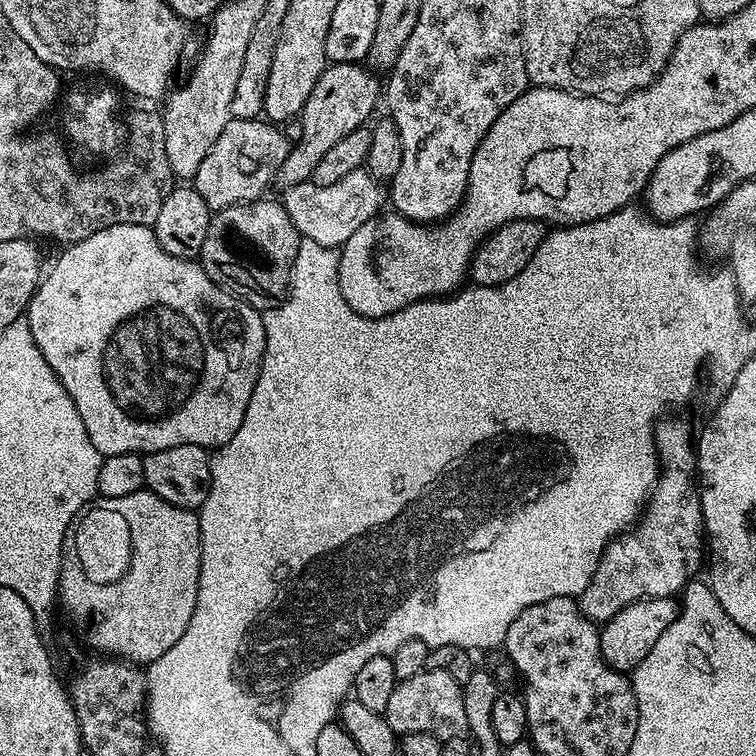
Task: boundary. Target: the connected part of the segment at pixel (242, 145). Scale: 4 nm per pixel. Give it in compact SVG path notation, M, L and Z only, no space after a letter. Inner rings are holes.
M264 118L255 120L237 120L226 122L226 130L218 134L218 142L210 146L210 154L198 166L198 174L194 177L194 187L202 194L202 202L212 212L220 212L235 204L250 204L259 200L264 192L275 181L282 162L286 162L286 154L290 140L280 133L277 125Z

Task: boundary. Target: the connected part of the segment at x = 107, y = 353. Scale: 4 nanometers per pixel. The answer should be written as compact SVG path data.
M106 226L106 230L98 230L98 234L82 238L82 242L69 244L61 252L64 253L53 262L52 269L43 273L32 301L28 304L26 319L38 350L42 350L42 358L50 362L50 370L54 370L66 394L70 394L82 418L82 426L86 426L86 434L90 434L90 442L94 442L101 456L127 452L147 454L170 450L174 446L198 446L215 450L230 442L238 426L242 426L242 418L246 418L246 406L250 406L250 394L254 394L254 382L258 382L264 357L263 315L251 308L245 300L239 300L232 292L218 287L206 274L203 264L195 259L178 258L162 250L155 231L149 226Z

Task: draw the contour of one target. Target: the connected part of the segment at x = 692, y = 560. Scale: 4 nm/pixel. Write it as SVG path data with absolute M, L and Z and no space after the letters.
M664 418L657 423L656 455L660 461L660 475L656 478L656 486L644 505L639 520L626 532L620 533L604 547L602 558L590 578L584 593L578 597L582 614L597 626L602 626L618 610L626 610L639 600L650 598L676 598L683 593L689 584L697 579L696 571L706 560L706 533L704 530L704 515L700 505L700 488L698 487L698 469L696 467L696 446L694 443L694 428L683 424L680 420Z

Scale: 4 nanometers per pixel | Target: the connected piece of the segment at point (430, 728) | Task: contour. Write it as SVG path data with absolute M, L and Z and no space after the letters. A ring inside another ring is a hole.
M425 668L414 674L414 678L399 681L390 694L390 703L382 713L384 721L397 734L430 734L442 742L452 742L455 736L466 732L466 710L462 706L462 685L446 670Z

